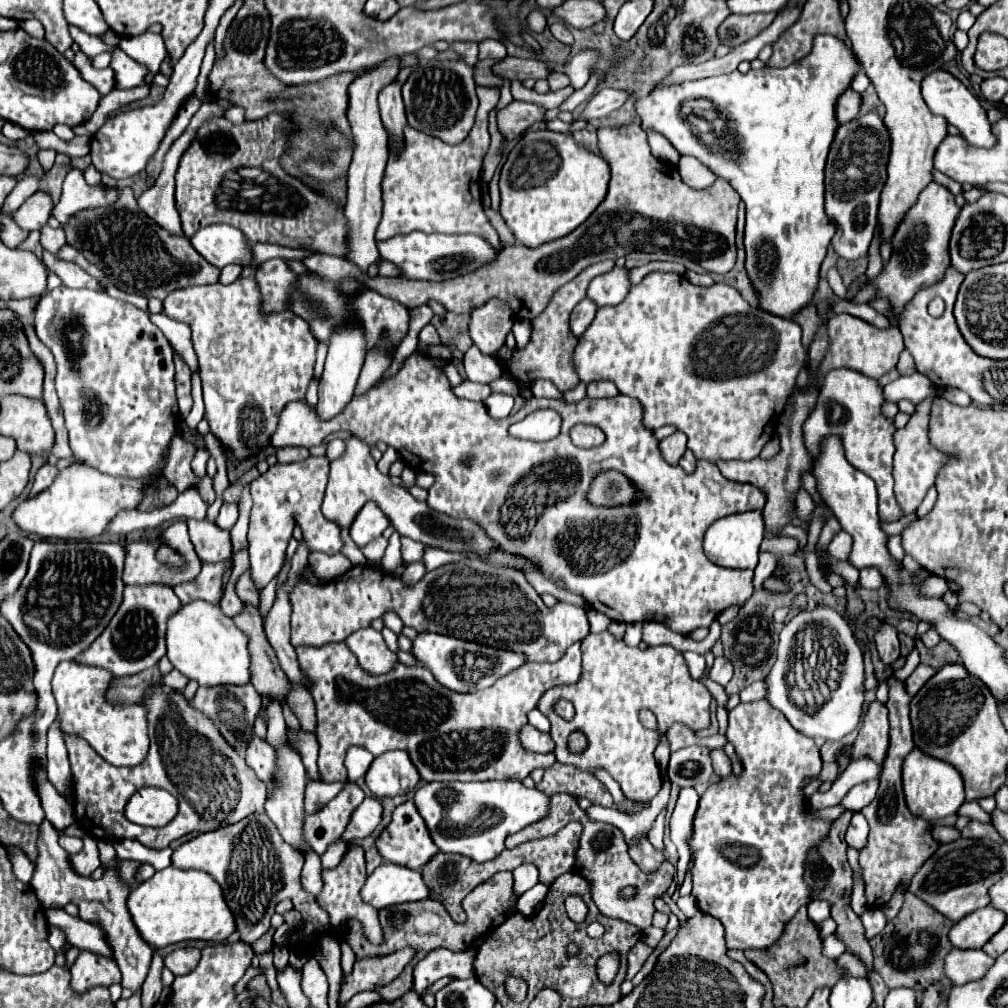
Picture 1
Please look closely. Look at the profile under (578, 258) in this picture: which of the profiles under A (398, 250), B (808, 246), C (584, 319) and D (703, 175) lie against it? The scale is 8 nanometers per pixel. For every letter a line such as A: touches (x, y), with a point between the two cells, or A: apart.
A: touches (448, 278)
B: touches (731, 186)
C: apart
D: touches (688, 184)

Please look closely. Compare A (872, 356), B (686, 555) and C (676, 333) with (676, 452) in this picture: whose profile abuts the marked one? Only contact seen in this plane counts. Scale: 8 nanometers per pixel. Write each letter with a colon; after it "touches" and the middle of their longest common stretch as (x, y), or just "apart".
A: apart
B: touches (663, 457)
C: touches (685, 436)

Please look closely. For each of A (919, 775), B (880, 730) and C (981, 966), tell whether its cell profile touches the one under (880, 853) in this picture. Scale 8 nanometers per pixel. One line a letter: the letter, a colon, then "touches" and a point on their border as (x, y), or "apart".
A: touches (904, 794)
B: touches (888, 731)
C: apart

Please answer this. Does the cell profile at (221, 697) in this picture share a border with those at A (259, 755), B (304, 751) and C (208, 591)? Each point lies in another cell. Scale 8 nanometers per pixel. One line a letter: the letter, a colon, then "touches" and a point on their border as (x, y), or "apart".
A: touches (246, 744)
B: apart
C: apart

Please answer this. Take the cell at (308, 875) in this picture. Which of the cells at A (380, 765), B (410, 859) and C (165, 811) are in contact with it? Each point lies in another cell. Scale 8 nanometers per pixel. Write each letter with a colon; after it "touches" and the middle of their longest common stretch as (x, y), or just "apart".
A: apart
B: apart
C: apart

